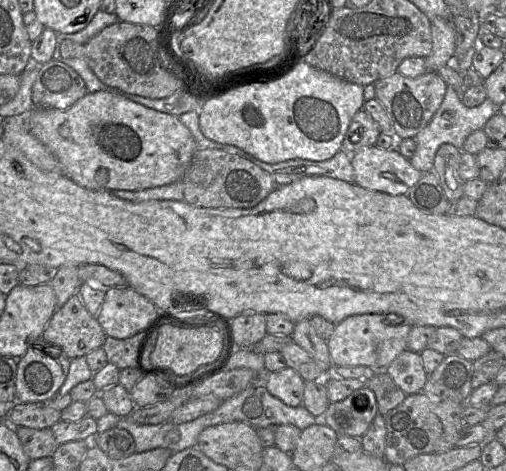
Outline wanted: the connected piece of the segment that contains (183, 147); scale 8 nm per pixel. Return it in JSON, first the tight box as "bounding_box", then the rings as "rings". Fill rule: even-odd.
{"bounding_box":[25,91,197,192],"rings":[[[97,91],[94,93],[87,92],[81,99],[65,110],[32,107],[31,110],[25,113],[27,113],[26,122],[28,130],[55,156],[61,172],[79,186],[90,190],[107,192],[115,190],[139,191],[174,183],[183,177],[194,153],[197,150],[193,135],[191,134],[190,130],[184,124],[182,124],[182,122],[180,122],[177,116],[144,107],[126,98],[118,95],[112,95],[104,91]]]}

